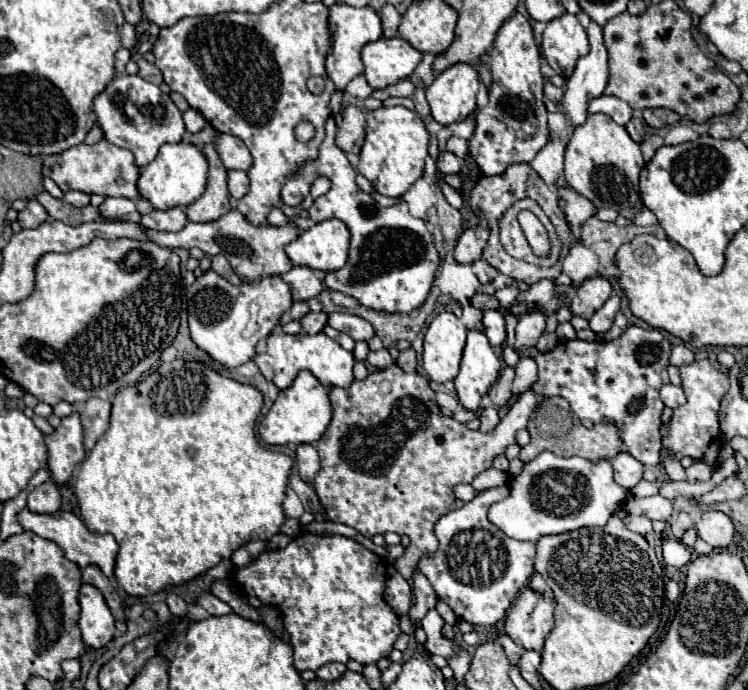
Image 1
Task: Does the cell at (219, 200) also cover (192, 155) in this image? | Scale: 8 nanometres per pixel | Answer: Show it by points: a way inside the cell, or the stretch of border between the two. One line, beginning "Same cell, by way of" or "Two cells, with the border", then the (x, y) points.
Two cells, with the border (184, 208), (187, 205), (191, 205), (193, 201), (197, 201), (206, 189), (208, 161), (205, 153), (203, 153), (202, 146)

